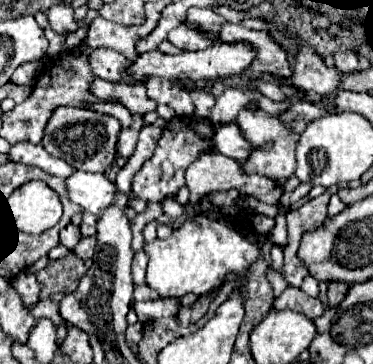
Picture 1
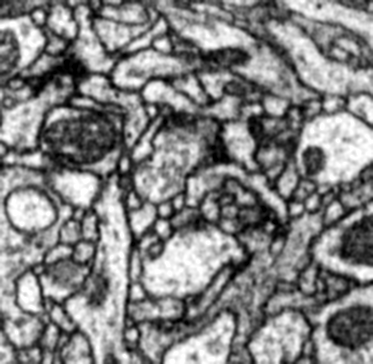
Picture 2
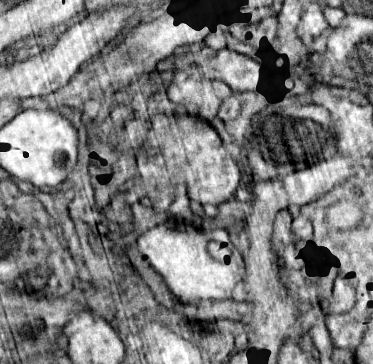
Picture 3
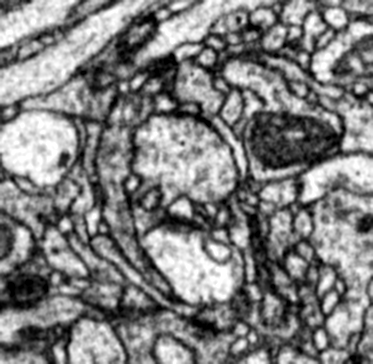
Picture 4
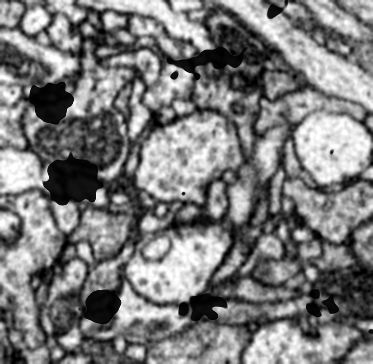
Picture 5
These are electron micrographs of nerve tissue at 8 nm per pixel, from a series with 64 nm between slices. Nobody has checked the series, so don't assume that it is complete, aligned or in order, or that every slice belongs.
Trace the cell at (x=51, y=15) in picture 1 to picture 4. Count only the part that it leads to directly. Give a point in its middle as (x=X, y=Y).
(x=313, y=27)

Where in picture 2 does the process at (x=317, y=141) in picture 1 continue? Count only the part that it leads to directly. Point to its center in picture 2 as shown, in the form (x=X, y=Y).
(x=334, y=149)

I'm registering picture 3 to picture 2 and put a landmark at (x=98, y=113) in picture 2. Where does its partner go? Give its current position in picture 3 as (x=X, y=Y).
(x=274, y=113)

